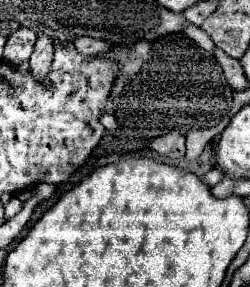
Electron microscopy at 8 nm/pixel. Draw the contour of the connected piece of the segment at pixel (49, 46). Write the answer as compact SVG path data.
M37 33L37 41L35 41L35 51L33 51L33 55L31 55L31 59L29 59L29 65L31 65L31 73L39 79L39 81L45 81L47 85L49 85L49 81L47 81L47 71L49 71L49 65L51 65L51 57L53 57L53 39L51 37L47 37L47 35L43 35L43 33Z

